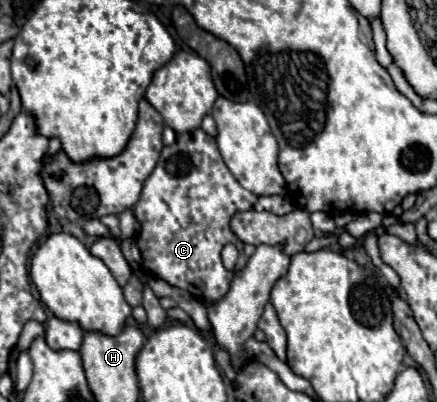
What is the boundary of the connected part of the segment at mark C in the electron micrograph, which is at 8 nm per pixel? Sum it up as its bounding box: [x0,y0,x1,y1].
[132,129,258,305]

